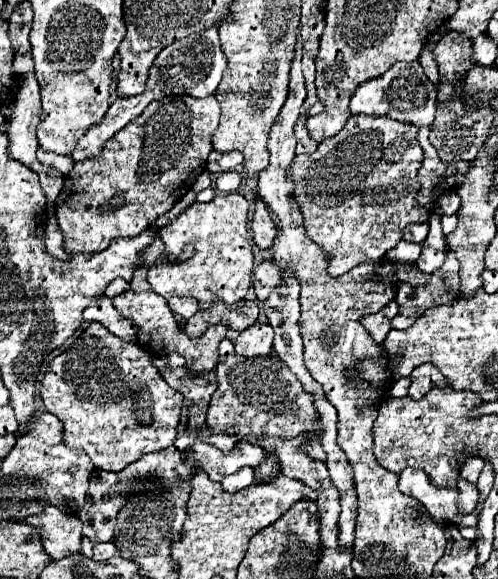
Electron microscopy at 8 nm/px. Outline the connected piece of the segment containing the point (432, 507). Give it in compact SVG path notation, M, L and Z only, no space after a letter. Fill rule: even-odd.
M405 468L399 474L399 490L417 498L439 526L447 526L457 516L457 488L437 488L431 484L423 470Z

